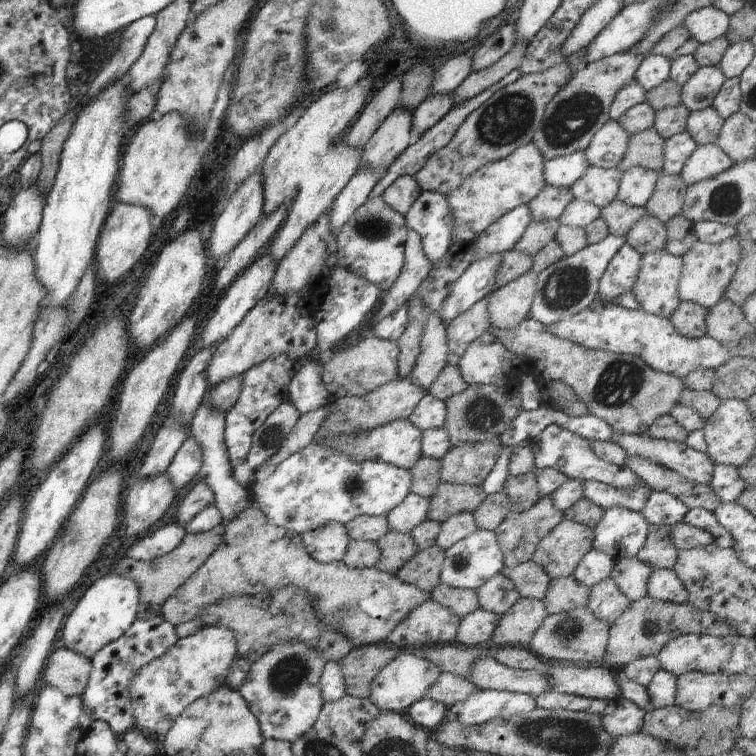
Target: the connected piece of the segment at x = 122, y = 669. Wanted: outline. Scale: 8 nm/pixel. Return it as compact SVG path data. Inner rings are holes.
M160 615L150 620L137 620L114 642L107 643L94 658L92 658L92 670L88 684L81 694L82 708L88 712L93 721L105 722L110 730L116 734L122 734L134 727L134 710L130 702L130 682L134 674L156 660L158 656L166 654L172 646L175 646L178 636L176 627L164 620Z

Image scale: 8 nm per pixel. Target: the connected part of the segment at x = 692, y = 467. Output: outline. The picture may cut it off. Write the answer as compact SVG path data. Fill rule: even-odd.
M613 430L612 442L615 442L626 451L628 456L637 456L638 458L646 458L652 464L659 464L665 466L674 472L680 474L690 480L693 484L710 484L712 480L712 472L714 472L715 463L706 453L698 452L690 448L685 442L679 443L676 441L669 441L664 439L655 439L648 434L626 434L626 432L618 432Z

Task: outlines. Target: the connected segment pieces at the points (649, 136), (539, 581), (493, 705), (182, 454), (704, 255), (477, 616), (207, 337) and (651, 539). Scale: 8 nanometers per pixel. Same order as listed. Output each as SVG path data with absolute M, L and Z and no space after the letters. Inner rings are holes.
M655 127L629 135L628 150L616 169L625 171L632 167L642 167L654 172L663 171L664 142Z
M531 560L520 564L520 566L503 567L500 574L514 582L514 586L516 586L521 597L541 601L546 596L546 590L551 580L548 574Z
M480 689L470 694L466 700L460 700L450 707L447 707L446 719L458 722L466 726L478 726L500 717L522 715L532 712L535 705L535 698L526 693L511 693L494 689Z
M188 435L167 468L166 476L176 491L179 491L199 473L202 463L202 448Z
M734 235L718 244L694 242L694 246L681 257L683 270L678 282L678 296L682 301L700 304L705 309L714 308L724 297L726 286L732 282L742 256L740 238Z
M478 607L478 610L461 618L455 642L466 646L489 646L498 622L500 622L499 614Z
M267 251L266 254L256 258L244 272L240 273L240 276L226 289L224 298L219 300L213 316L206 322L204 330L200 332L200 338L202 338L202 346L204 346L204 348L214 346L214 344L223 341L224 338L242 322L242 318L244 318L262 298L266 298L277 268L278 262L276 262L276 260L272 258L272 254Z
M661 526L650 531L644 548L640 550L636 558L640 562L649 564L653 569L673 569L678 554L679 550L674 548L670 540L670 528Z

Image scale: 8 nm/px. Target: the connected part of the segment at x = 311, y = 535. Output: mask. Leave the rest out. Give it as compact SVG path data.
M325 524L313 531L304 531L301 534L306 552L314 560L321 563L334 563L342 561L351 538L343 524Z

